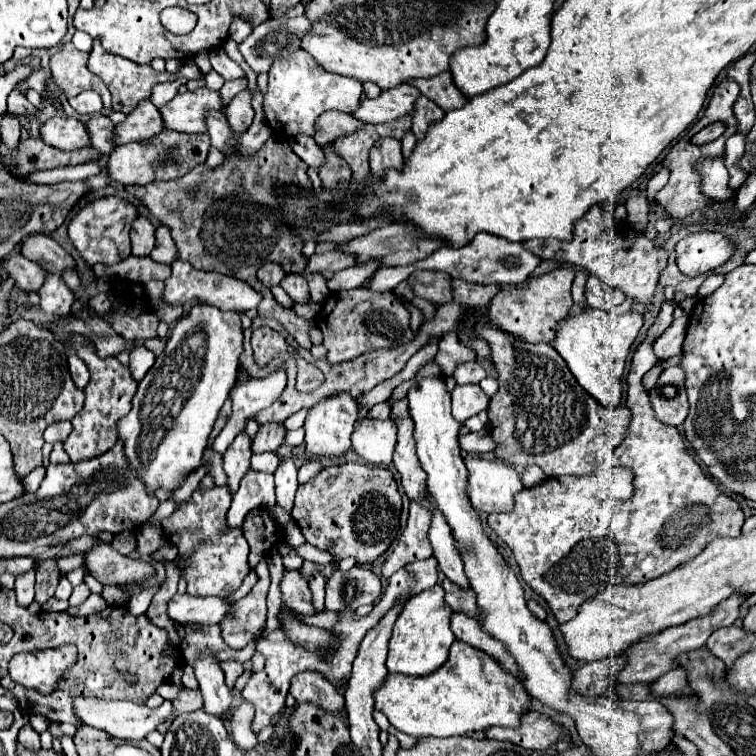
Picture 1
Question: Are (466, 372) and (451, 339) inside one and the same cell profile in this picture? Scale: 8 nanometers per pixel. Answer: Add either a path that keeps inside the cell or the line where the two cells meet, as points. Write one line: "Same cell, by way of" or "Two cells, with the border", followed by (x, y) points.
Two cells, with the border (452, 375), (453, 371), (457, 368), (457, 365), (477, 360)

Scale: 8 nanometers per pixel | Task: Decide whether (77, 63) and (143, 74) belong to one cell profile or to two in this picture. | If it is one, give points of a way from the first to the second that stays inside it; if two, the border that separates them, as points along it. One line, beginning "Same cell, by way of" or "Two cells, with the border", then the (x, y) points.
Two cells, with the border (90, 53), (87, 63), (89, 71), (92, 71), (98, 78), (101, 78), (103, 83), (109, 88), (112, 95), (112, 111)

